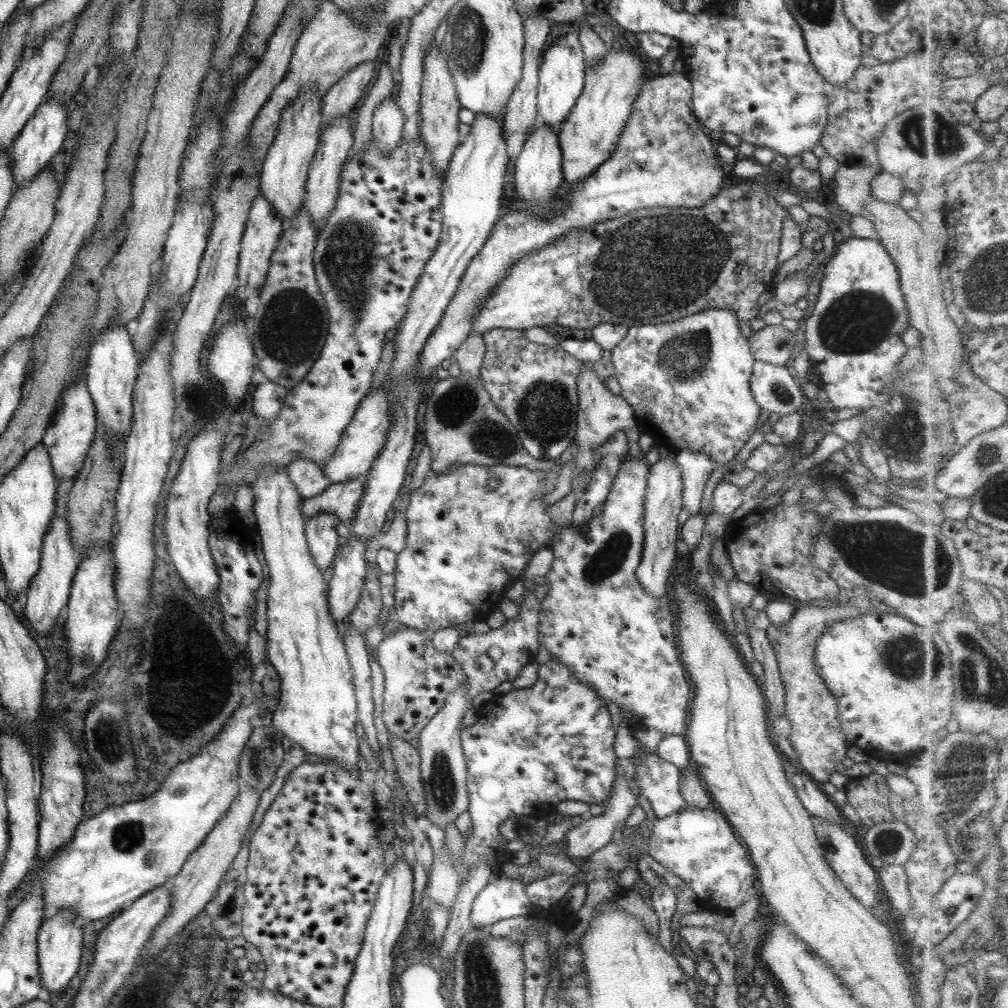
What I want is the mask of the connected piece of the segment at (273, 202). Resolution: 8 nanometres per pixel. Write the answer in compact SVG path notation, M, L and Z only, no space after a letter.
M308 87L305 91L300 91L299 95L288 103L280 113L280 120L276 127L273 143L269 146L266 156L261 164L259 178L259 194L261 194L275 213L286 223L287 220L298 214L302 206L305 194L305 180L307 180L307 170L318 146L319 125L321 124L320 103L321 97L316 94L316 89Z

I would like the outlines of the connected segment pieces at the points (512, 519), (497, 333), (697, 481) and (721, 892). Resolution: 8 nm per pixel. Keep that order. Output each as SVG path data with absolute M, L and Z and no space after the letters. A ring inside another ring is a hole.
M453 464L447 470L443 470L441 474L429 472L427 478L423 480L423 484L409 492L407 508L405 508L405 523L407 523L405 546L396 555L396 568L392 573L394 579L393 618L403 627L419 632L435 632L440 629L453 628L456 624L485 621L489 613L497 610L498 605L505 598L504 591L506 587L521 579L522 571L531 557L541 548L551 548L553 537L559 535L559 531L563 529L563 525L555 526L550 522L549 506L551 504L546 505L542 500L545 494L542 493L543 488L541 488L540 482L544 480L544 477L545 471L529 470L529 468L523 466L505 466L505 464L488 467L473 464ZM493 476L497 480L497 487L491 491L491 489L485 487L485 484Z
M503 328L485 330L482 333L485 352L479 374L491 402L503 413L503 416L507 417L511 426L515 427L521 446L527 454L536 461L549 461L557 458L567 446L573 444L578 405L575 378L579 376L579 370L582 369L584 363L565 353L561 348L529 342L523 336L524 331L525 329Z
M679 450L676 452L675 463L679 466L681 482L683 482L683 493L681 493L681 506L689 514L697 514L703 487L709 474L715 468L715 462L701 454L701 452L689 452L689 450Z
M685 805L675 813L656 819L652 823L646 854L680 878L697 899L711 906L717 904L721 910L732 912L741 905L756 879L744 846L725 817L711 806L699 809Z

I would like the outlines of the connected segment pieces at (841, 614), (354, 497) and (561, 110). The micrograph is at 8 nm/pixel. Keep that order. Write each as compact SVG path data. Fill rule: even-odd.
M849 602L833 608L799 607L794 610L789 622L779 627L769 624L764 631L773 647L779 679L785 691L784 717L791 727L788 740L796 754L795 761L817 783L829 780L830 774L836 770L835 763L843 760L850 744L839 728L837 702L815 672L814 647L829 624L840 622L843 618L857 618L859 615L860 612Z
M365 475L349 482L330 483L321 494L307 498L301 503L301 514L308 519L313 514L335 514L347 528L352 528L355 511L365 493Z
M576 31L557 38L545 52L542 53L538 72L538 88L536 91L537 123L547 125L555 132L567 118L575 99L579 97L584 86L583 52Z

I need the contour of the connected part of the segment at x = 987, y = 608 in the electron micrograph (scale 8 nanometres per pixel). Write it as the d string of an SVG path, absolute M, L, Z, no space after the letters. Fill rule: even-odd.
M966 579L962 592L976 623L999 627L1003 620L1003 612L999 600L987 590L987 587L982 583Z

